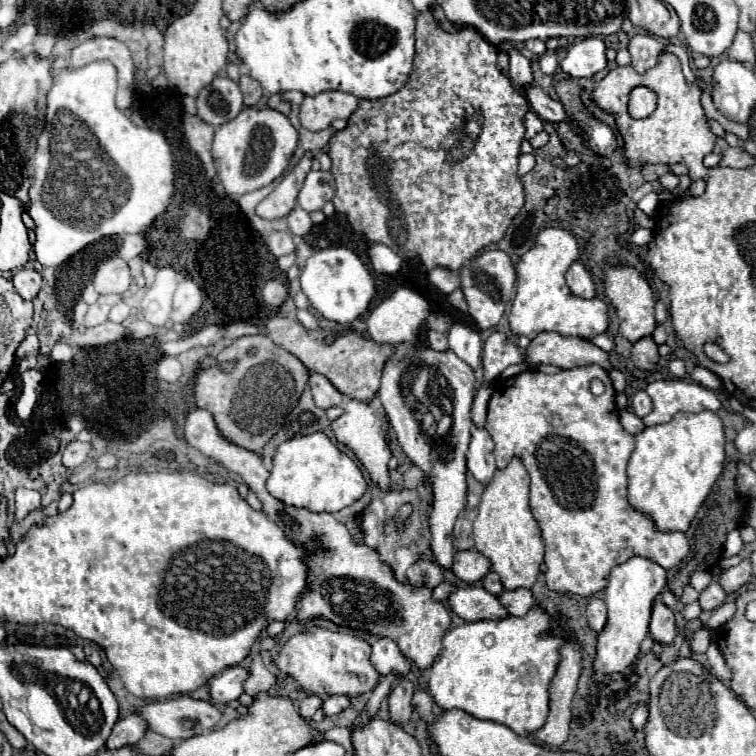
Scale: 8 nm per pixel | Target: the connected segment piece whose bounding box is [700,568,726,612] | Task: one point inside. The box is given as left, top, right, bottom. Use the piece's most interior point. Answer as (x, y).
(713, 596)

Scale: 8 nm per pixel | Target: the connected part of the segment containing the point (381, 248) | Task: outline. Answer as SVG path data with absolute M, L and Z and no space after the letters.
M370 244L368 248L368 256L372 262L372 268L376 274L396 274L402 266L402 258L398 254L394 254L388 246L384 244Z

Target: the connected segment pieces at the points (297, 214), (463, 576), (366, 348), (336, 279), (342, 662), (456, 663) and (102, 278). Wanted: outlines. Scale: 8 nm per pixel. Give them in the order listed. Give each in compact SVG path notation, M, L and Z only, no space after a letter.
M296 206L290 214L288 214L288 228L292 234L298 234L298 236L306 236L312 228L312 220L310 220L310 214L306 210L302 210L300 206Z
M476 550L456 552L450 572L464 582L476 582L490 572L490 562Z
M284 316L270 318L266 322L266 334L274 344L294 354L310 372L318 372L326 376L338 392L350 396L352 400L366 402L366 404L372 402L374 396L378 394L380 374L382 374L386 360L396 354L396 348L392 344L378 344L372 338L364 338L360 332L354 332L354 330L348 330L336 336L332 344L320 344L308 338L306 328L300 322L284 318Z
M330 246L314 252L300 274L302 292L308 296L310 304L330 322L350 324L354 318L368 312L368 306L376 294L374 280L362 260L344 246Z
M314 628L304 634L294 634L278 654L278 668L298 680L310 694L362 694L364 680L378 674L370 664L370 646L350 634Z
M534 606L524 618L508 616L500 622L480 620L452 628L442 640L442 652L430 668L430 694L442 710L464 710L480 720L506 724L520 736L542 728L548 716L548 684L558 664L558 648L564 640L552 632L558 624L548 612Z
M118 256L104 260L96 268L92 278L92 286L100 294L122 294L130 288L130 284L132 284L132 276L130 276L128 264Z

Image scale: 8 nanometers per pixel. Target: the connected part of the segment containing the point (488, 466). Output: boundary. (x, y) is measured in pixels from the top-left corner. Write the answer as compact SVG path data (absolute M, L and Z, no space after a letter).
M472 428L472 440L468 448L468 472L480 482L488 484L496 474L494 462L494 442L484 428Z

